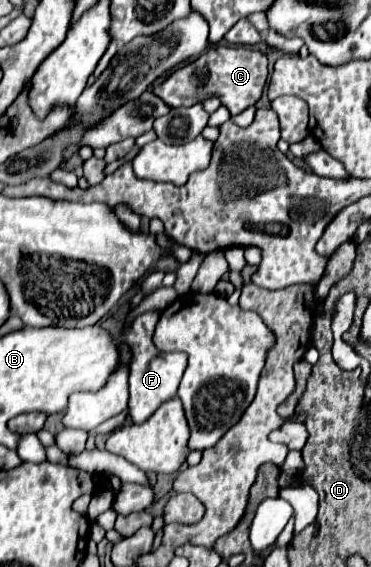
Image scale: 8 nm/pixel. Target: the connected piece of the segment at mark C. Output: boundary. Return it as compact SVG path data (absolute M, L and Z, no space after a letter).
M215 45L209 47L203 55L199 55L193 63L185 63L171 71L165 81L153 87L153 93L167 103L167 107L191 107L195 103L205 101L207 97L219 97L221 103L229 109L231 117L239 115L247 107L255 105L263 93L267 81L267 55L263 51L251 47L229 47Z

